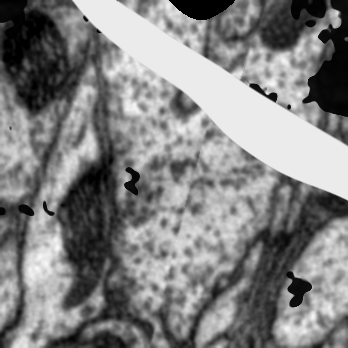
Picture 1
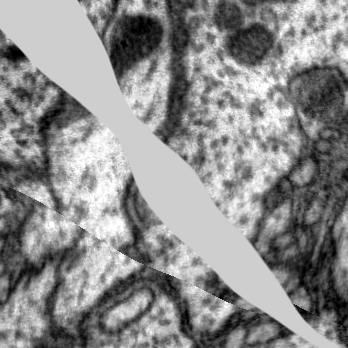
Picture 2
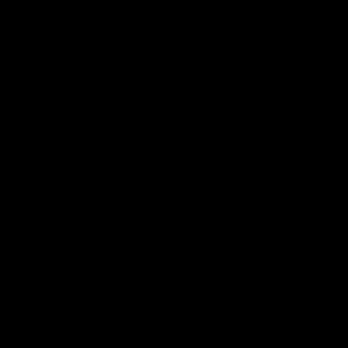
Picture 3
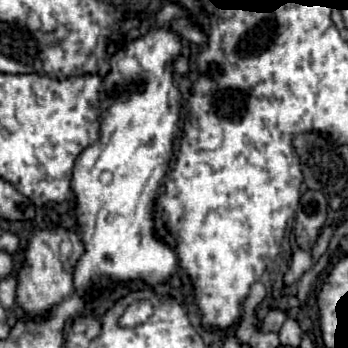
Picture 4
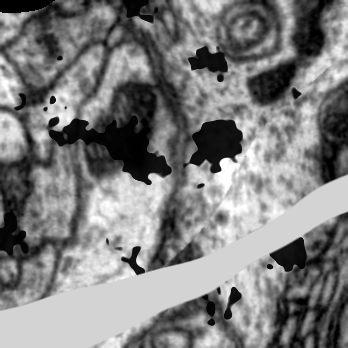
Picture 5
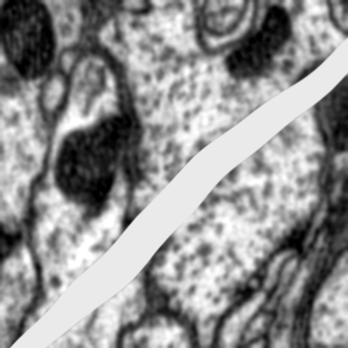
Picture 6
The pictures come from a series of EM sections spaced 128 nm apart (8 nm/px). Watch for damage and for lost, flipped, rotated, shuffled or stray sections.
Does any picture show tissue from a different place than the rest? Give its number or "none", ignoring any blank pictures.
none

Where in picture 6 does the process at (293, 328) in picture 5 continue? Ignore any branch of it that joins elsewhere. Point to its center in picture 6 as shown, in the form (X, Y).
(293, 263)

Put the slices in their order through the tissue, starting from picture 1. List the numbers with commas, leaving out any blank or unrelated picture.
1, 6, 5, 2, 4

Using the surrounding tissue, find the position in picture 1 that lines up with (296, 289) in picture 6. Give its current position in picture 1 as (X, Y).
(274, 276)

